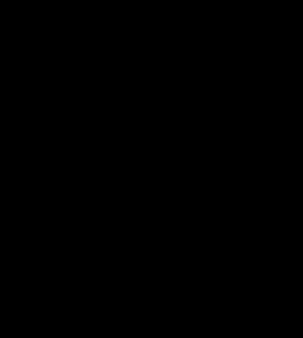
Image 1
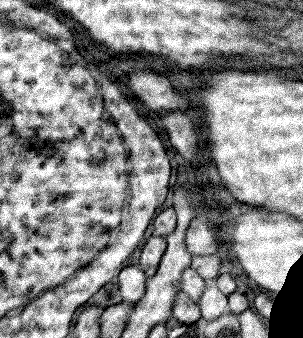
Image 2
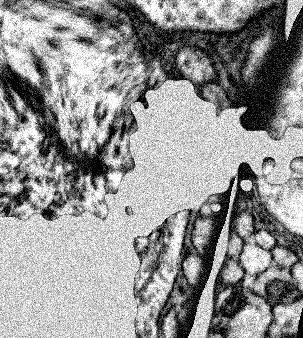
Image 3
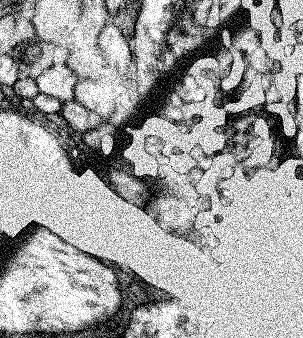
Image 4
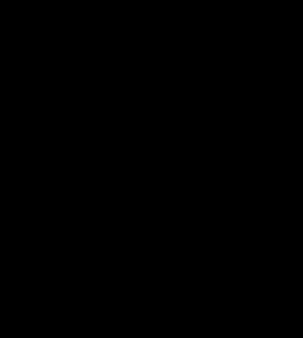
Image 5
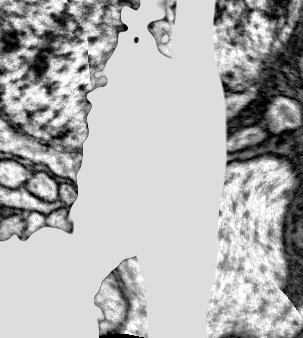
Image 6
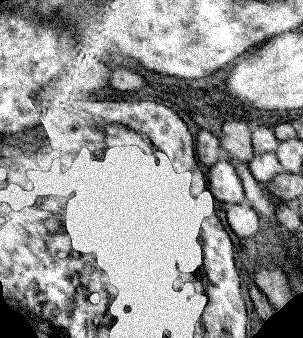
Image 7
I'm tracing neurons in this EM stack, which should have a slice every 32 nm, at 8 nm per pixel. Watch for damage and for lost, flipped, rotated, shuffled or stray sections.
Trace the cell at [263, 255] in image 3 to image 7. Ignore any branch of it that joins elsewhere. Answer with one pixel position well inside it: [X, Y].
[290, 155]

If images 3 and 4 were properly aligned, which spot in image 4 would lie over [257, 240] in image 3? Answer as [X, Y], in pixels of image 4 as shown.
[54, 102]

